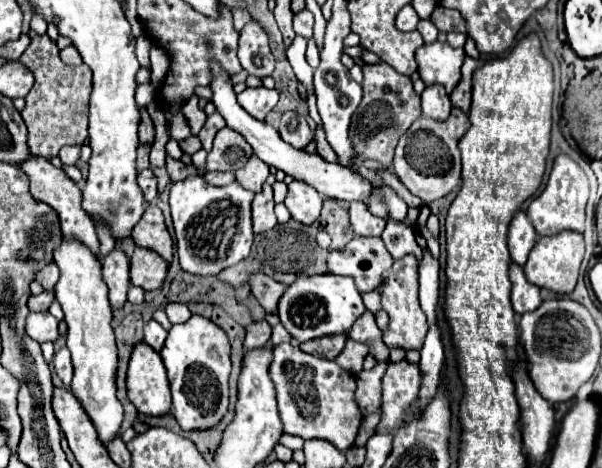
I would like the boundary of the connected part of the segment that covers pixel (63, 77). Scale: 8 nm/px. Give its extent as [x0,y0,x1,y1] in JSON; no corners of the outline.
[20,35,92,159]

